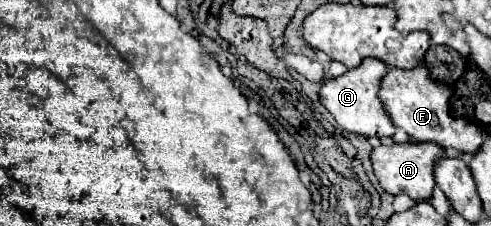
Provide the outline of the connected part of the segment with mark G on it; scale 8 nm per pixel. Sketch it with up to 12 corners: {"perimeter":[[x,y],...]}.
{"perimeter":[[367,58],[325,80],[321,104],[347,132],[391,138],[377,96],[387,74]]}

